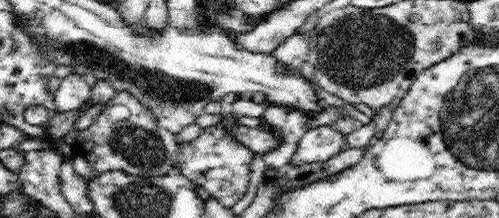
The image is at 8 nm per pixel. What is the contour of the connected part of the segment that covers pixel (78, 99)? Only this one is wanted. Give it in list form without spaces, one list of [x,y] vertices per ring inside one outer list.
[[[70,73],[62,80],[60,88],[54,92],[55,111],[66,112],[79,109],[91,98],[91,87],[82,75]]]

